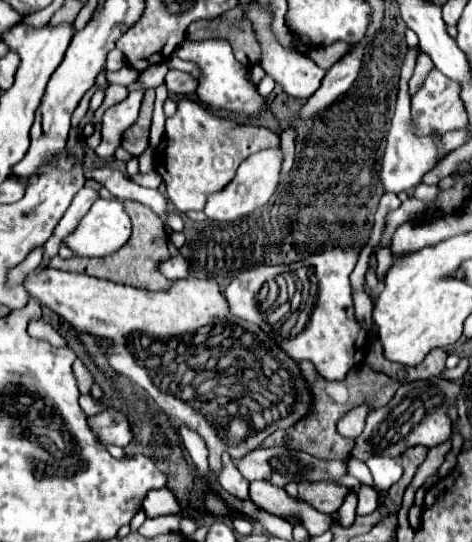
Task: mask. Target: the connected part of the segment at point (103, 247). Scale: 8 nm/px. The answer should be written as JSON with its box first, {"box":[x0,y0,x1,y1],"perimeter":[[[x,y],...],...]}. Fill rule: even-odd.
{"box":[66,199,132,257],"perimeter":[[[98,199],[90,211],[84,215],[84,219],[80,221],[78,229],[66,239],[66,245],[78,255],[78,257],[104,257],[110,255],[114,251],[118,251],[132,233],[132,225],[130,225],[130,217],[124,211],[124,205],[116,199]]]}

